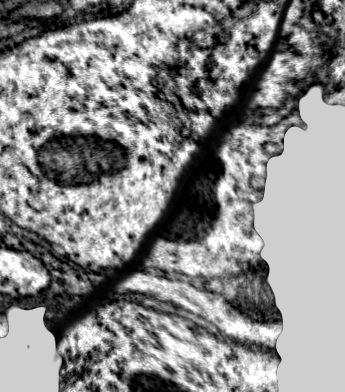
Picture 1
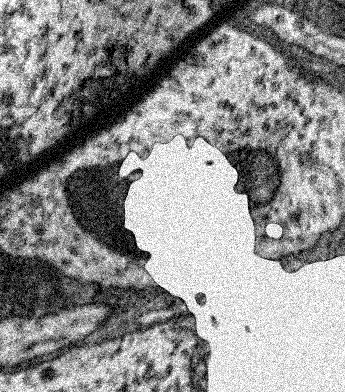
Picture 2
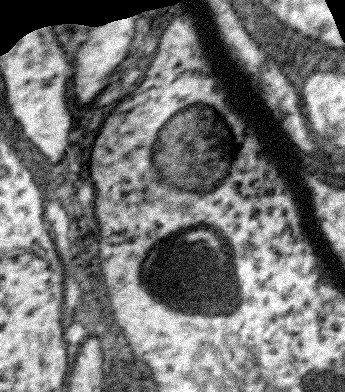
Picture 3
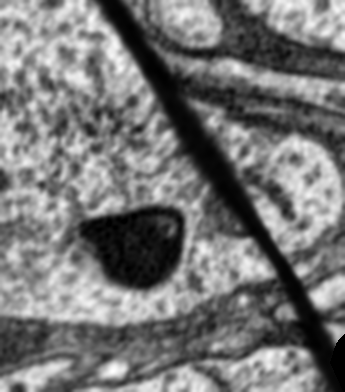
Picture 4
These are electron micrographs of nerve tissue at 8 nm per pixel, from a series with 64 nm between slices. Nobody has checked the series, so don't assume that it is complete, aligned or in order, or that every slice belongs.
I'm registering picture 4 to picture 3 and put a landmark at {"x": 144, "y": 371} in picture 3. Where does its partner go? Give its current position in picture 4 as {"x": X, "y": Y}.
{"x": 24, "y": 327}

